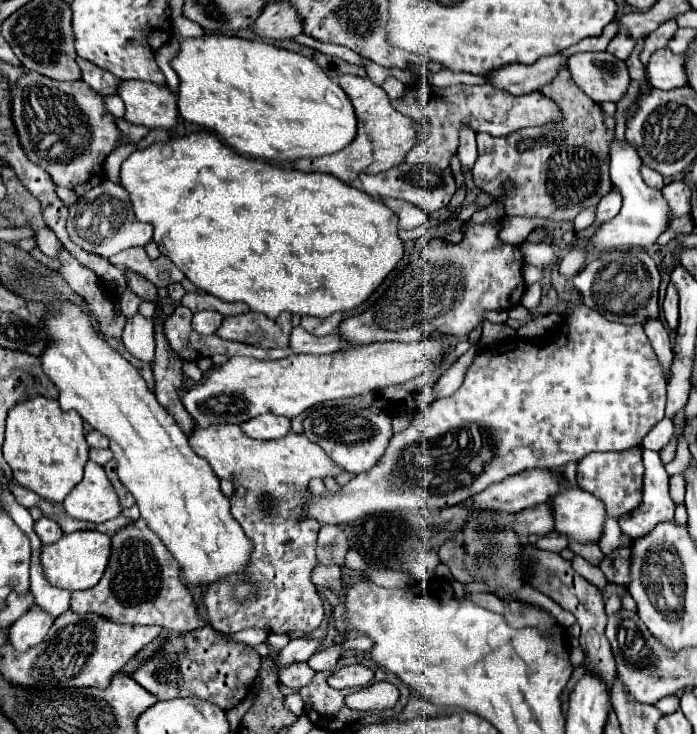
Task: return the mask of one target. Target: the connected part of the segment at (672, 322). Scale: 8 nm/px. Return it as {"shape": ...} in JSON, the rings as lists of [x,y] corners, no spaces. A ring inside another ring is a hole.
{"shape":[[[673,285],[667,287],[667,295],[663,301],[663,315],[671,329],[677,329],[679,325],[679,307],[677,307],[677,289]]]}

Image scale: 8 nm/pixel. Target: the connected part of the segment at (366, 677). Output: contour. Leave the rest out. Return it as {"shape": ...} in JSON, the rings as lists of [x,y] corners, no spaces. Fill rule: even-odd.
{"shape":[[[349,665],[349,667],[335,671],[327,683],[331,687],[345,689],[345,687],[367,687],[371,681],[373,681],[371,669],[367,669],[365,665]]]}

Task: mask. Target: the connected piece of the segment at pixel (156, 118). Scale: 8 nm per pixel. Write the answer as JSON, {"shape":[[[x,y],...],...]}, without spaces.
{"shape":[[[119,81],[117,95],[125,103],[125,121],[163,129],[177,125],[177,95],[167,87],[157,87],[147,81]]]}

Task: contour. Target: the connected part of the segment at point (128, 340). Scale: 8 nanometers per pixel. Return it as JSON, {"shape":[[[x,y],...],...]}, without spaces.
{"shape":[[[139,313],[127,319],[125,331],[123,331],[123,345],[133,357],[153,367],[153,355],[155,355],[153,319],[145,319]]]}

